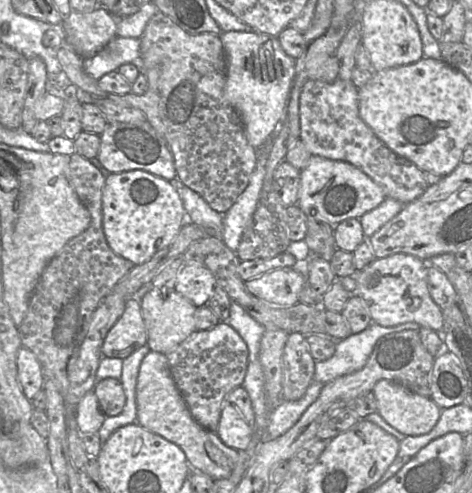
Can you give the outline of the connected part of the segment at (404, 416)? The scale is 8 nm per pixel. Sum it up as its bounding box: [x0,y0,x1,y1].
[372,380,442,436]

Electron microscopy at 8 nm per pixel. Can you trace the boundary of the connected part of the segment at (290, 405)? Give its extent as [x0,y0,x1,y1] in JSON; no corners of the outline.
[266,380,325,439]

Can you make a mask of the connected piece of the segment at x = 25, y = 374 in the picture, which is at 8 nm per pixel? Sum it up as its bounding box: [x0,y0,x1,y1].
[16,346,44,400]

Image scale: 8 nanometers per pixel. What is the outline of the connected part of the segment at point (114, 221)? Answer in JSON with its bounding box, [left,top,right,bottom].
[102,170,192,265]

